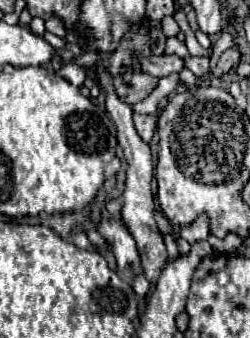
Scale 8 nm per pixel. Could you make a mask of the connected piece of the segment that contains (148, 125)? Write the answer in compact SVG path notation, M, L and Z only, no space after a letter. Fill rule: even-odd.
M133 115L133 121L135 121L135 129L139 137L149 143L155 133L155 117L153 115Z

